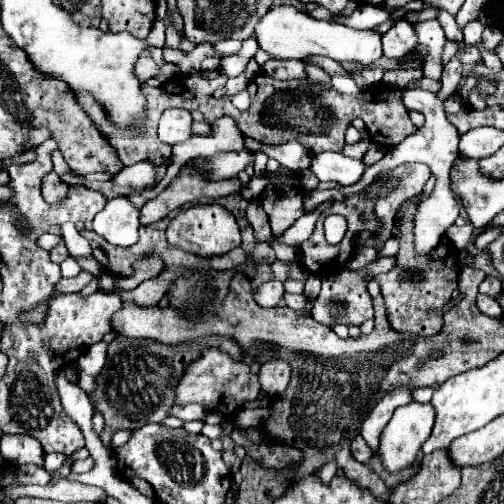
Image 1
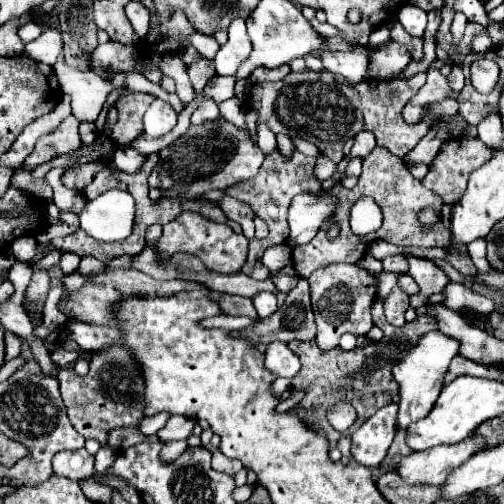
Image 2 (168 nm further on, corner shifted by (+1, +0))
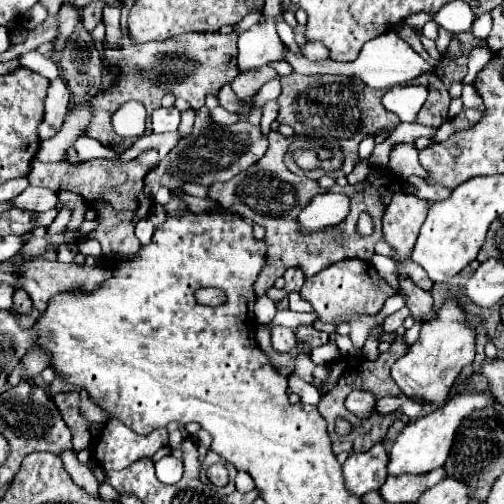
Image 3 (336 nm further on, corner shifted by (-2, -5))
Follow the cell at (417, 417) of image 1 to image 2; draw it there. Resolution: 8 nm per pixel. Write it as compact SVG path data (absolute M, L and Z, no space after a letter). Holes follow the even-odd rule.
M428 331L420 341L392 367L392 377L400 387L400 411L398 411L398 429L406 429L410 423L424 419L444 387L444 375L448 373L450 361L458 355L460 343L452 337L446 337L440 331Z

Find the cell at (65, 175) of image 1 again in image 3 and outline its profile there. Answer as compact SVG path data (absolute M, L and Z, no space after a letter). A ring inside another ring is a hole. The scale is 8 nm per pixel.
M147 150L129 162L95 158L81 162L79 166L71 166L69 162L43 164L35 158L35 162L31 162L27 180L31 186L45 186L53 192L69 190L83 196L83 200L97 212L97 222L99 222L97 228L89 234L89 240L97 240L101 244L103 256L111 260L113 258L127 260L133 258L141 248L141 242L135 236L135 224L141 216L139 200L143 198L143 178L157 162L159 162L157 150Z

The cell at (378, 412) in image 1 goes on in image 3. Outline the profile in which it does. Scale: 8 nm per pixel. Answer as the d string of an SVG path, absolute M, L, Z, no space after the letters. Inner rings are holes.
M377 442L367 452L351 452L343 464L343 476L347 488L357 496L377 490L387 480L387 450L383 442Z

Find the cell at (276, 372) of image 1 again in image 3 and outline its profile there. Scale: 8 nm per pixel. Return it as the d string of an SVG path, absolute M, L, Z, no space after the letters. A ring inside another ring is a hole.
M275 326L271 330L271 342L273 342L273 348L277 352L289 352L289 350L293 350L297 346L293 330L291 328L283 328L283 326Z

